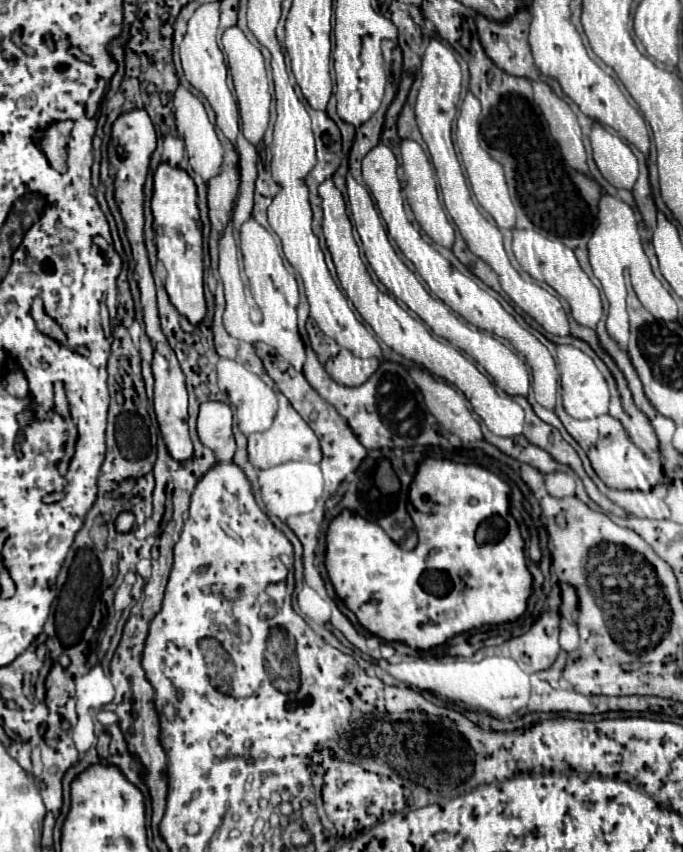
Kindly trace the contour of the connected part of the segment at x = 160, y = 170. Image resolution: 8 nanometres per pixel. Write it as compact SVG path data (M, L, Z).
M160 162L154 172L154 188L152 188L152 216L154 216L154 232L156 232L156 248L158 260L164 264L166 276L166 292L170 302L176 306L180 314L184 314L192 324L202 322L206 314L204 300L204 264L203 236L200 228L200 214L196 206L196 186L186 170L174 168L168 162Z

